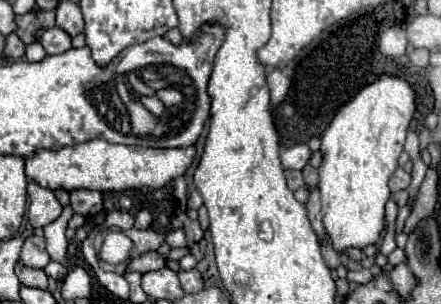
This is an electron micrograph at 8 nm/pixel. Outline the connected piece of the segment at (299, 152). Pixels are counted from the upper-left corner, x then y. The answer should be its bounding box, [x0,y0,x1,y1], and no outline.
[281,143,311,169]

